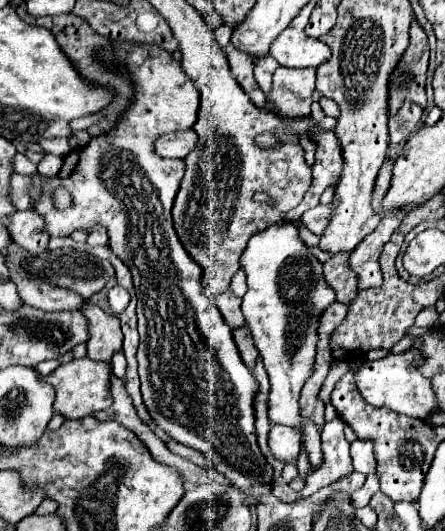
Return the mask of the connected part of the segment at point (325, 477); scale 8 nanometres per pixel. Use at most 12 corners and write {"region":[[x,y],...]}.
{"region":[[344,423],[322,429],[324,469],[306,477],[306,499],[354,471]]}

